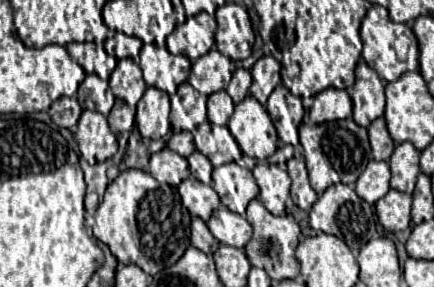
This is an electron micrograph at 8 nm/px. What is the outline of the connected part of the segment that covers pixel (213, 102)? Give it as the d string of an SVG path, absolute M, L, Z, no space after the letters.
M218 90L208 96L208 120L214 124L226 124L234 112L234 102L224 90Z

